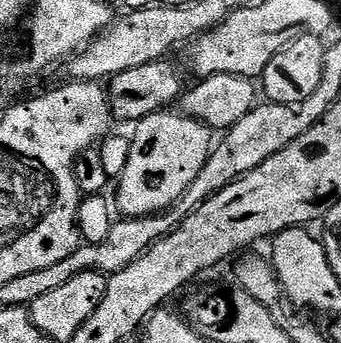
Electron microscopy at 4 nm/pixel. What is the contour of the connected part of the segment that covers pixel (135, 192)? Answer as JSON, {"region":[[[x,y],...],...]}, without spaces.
{"region":[[[172,109],[147,115],[135,124],[133,131],[136,132],[130,135],[130,158],[115,184],[114,198],[119,214],[130,219],[156,215],[176,204],[190,189],[194,177],[202,173],[202,165],[206,165],[214,146],[214,135],[208,126]]]}

